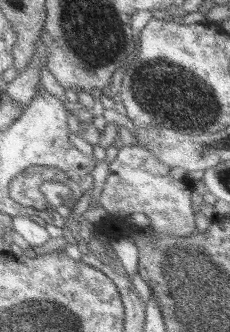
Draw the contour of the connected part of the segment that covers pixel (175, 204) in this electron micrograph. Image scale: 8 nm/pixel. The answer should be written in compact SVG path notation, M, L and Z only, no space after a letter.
M122 146L112 163L109 163L107 177L98 203L107 211L108 218L124 219L132 213L143 213L150 218L150 229L177 238L196 232L192 193L194 187L185 179L174 179L170 167L158 163L158 158L144 146Z

